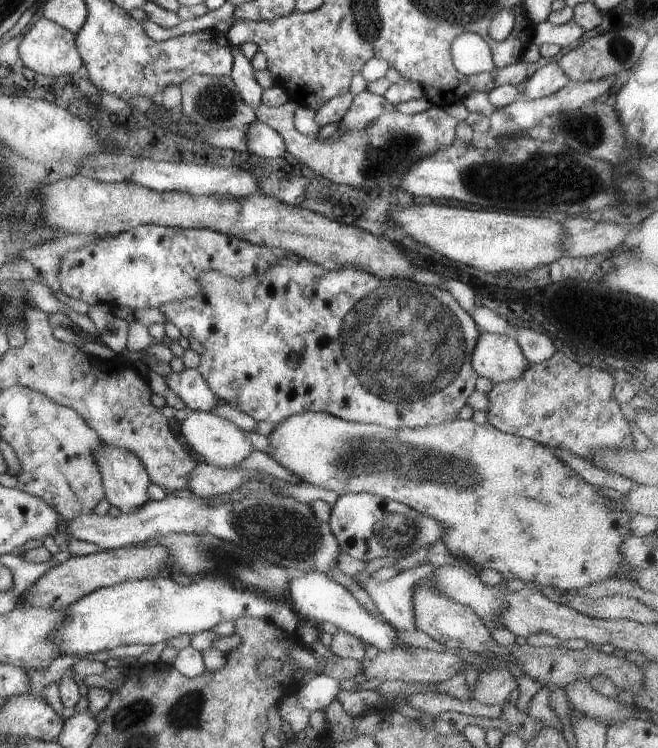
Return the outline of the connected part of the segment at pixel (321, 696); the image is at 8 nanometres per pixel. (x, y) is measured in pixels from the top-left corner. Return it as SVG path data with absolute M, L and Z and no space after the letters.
M314 674L310 676L303 686L294 691L296 702L305 710L313 712L314 710L323 711L336 699L339 689L339 681L323 674Z

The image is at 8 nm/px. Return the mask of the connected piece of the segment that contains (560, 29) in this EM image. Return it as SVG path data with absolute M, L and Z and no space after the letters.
M546 20L533 27L531 42L537 47L541 43L555 44L560 48L573 46L583 36L584 30L579 28L573 20L568 20L565 24L549 24Z

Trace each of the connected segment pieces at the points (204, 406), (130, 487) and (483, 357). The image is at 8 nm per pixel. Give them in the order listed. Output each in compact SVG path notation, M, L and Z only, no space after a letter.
M184 368L181 372L171 371L162 381L185 403L188 411L210 412L215 404L220 404L219 398L209 390L197 368Z
M101 444L97 446L97 450L91 452L91 458L97 464L99 474L101 474L104 498L111 506L116 506L119 512L125 514L129 510L141 508L147 502L147 486L152 482L141 460L137 458L137 454L131 454L125 448Z
M485 331L480 333L473 346L470 363L478 376L484 376L493 383L519 378L528 364L513 338Z

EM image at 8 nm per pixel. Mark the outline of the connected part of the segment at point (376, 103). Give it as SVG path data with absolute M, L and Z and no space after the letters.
M367 89L352 96L348 111L337 124L337 132L349 132L349 130L363 130L371 120L381 116L383 112L393 112L385 98L371 94Z

